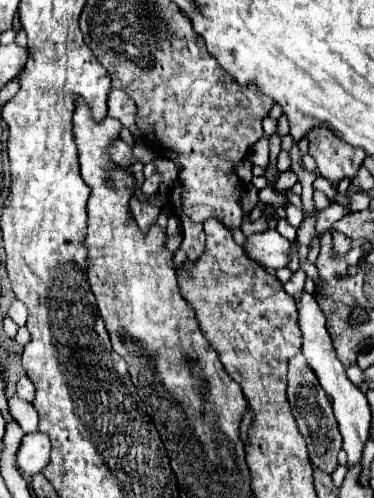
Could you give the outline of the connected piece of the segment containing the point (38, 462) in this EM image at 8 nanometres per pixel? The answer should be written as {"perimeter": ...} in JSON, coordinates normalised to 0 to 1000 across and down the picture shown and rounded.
{"perimeter":[[[112,867],[70,871],[43,908],[43,940],[59,956],[91,956],[134,928],[134,884]]]}

